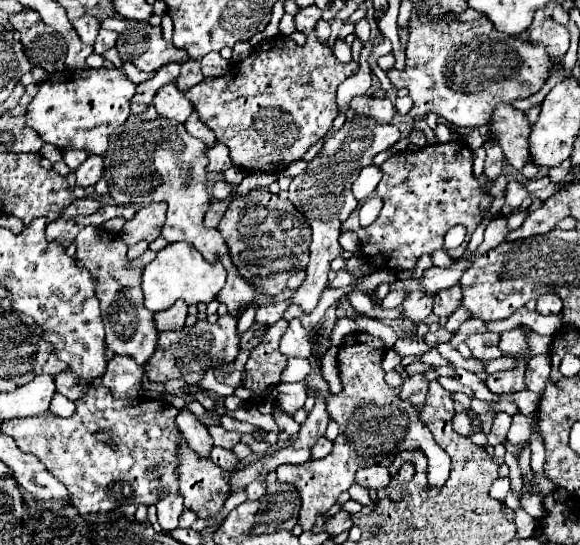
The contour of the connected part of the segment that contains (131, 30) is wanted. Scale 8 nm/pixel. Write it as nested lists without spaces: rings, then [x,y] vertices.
[[[140,21],[126,23],[126,29],[118,33],[116,49],[122,61],[134,63],[140,71],[158,71],[170,61],[184,63],[188,59],[186,51],[164,41],[160,27]]]

